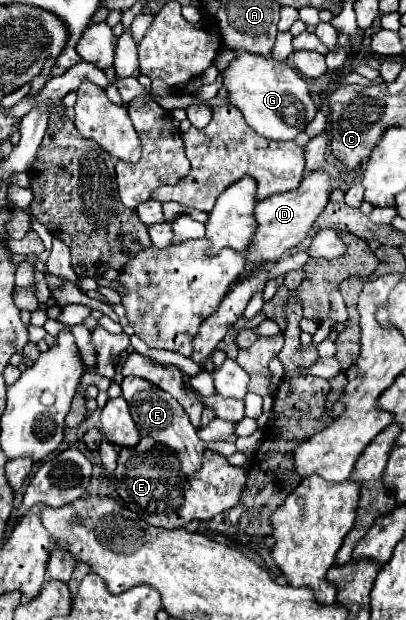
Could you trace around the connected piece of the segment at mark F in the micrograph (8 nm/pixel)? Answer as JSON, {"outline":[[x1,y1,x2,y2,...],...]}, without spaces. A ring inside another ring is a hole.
{"outline":[[127,376,121,382,121,390,123,390,123,398,129,404,129,410,131,410,131,416,135,420,135,424,137,424,139,434,153,438,155,444,171,450,179,458,183,474,193,476,193,472,197,472,201,468,201,458,203,458,205,450,216,451,225,457,237,452,235,443,220,441,207,444,207,442,203,442,197,436,197,430,189,422,189,416,181,408,181,404,173,396,165,394,159,386,153,386,151,382,145,382,143,378,137,378,137,376]]}

